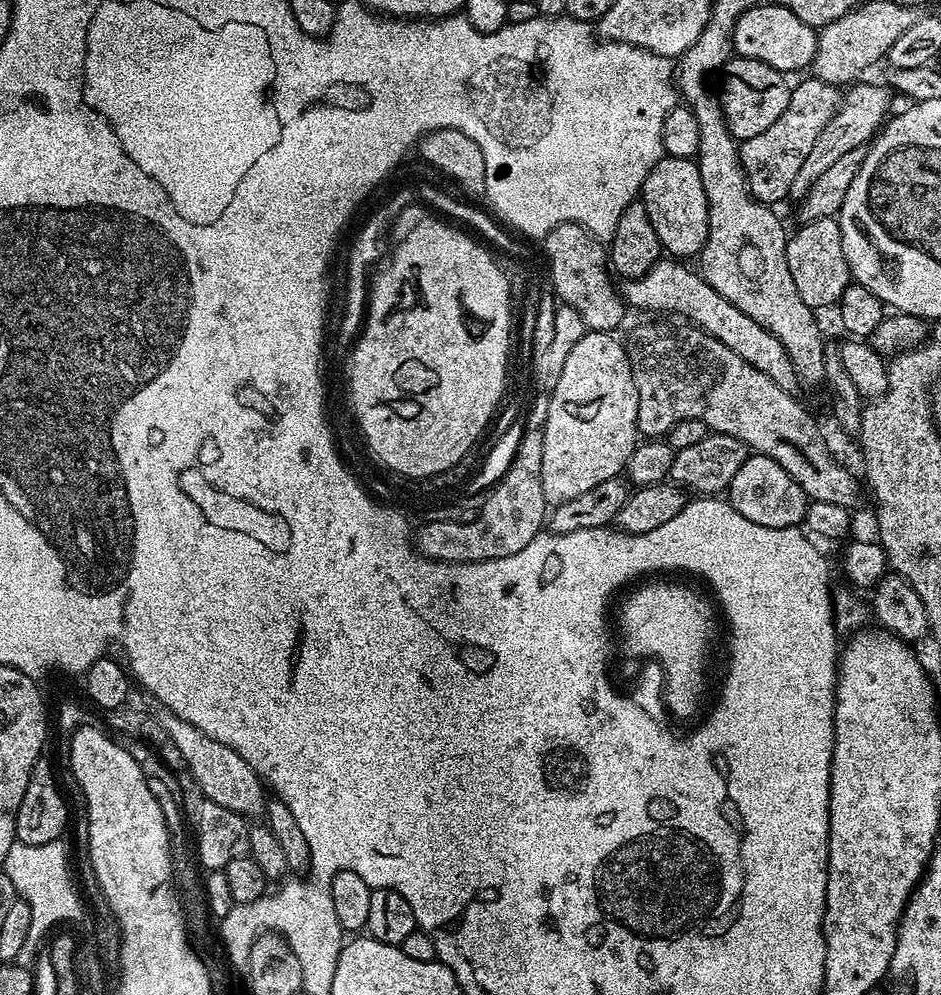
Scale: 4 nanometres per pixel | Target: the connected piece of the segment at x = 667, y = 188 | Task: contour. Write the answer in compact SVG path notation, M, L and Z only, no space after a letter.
M664 155L646 174L638 196L646 206L646 214L650 214L661 249L672 258L699 257L708 237L708 203L695 159Z

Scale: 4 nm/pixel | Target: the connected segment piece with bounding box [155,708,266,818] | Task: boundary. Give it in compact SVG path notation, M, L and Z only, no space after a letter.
M160 708L155 713L156 721L174 738L174 746L178 746L178 751L184 759L184 768L192 771L192 780L200 787L200 796L206 800L213 800L218 806L226 806L226 810L234 810L245 818L260 818L266 812L265 785L259 776L247 762L230 746L222 746L214 738L202 734L190 722L178 718L169 708Z

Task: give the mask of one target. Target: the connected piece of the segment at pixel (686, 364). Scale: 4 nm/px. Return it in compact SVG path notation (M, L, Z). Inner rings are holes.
M656 318L653 324L640 324L626 339L628 361L634 374L638 390L638 422L636 431L644 438L663 437L674 426L686 418L698 418L714 432L725 432L747 444L753 453L770 458L786 470L802 486L809 501L834 502L852 510L860 500L860 484L839 464L831 460L832 452L824 445L824 436L816 420L799 404L793 393L782 390L762 370L754 370L750 362L738 358L734 350L722 346L718 338L706 334L702 329L687 322L663 324Z

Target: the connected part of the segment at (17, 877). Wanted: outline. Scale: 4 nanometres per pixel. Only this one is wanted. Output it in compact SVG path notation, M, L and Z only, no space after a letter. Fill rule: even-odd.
M60 840L46 842L42 846L30 846L29 844L17 847L2 861L2 870L14 882L16 895L25 900L30 906L30 932L26 942L19 951L16 962L21 967L29 967L36 957L44 931L51 924L60 924L63 920L72 920L80 912L81 897L78 895L74 876L68 873L68 860L70 864L70 852L63 848ZM69 856L69 858L68 858ZM73 882L73 885L72 885Z

